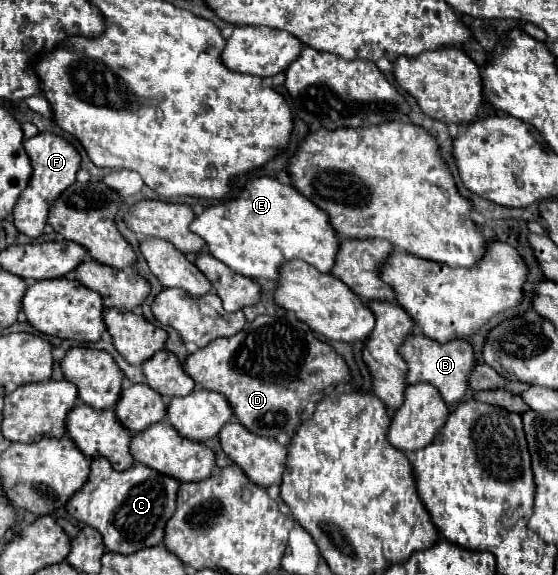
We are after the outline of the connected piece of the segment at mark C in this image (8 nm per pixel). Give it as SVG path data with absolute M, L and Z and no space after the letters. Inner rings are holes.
M94 457L86 487L72 495L66 509L78 521L98 529L108 551L130 555L164 541L164 525L176 511L178 485L178 479L152 471L142 463L126 471L114 471L106 457Z

